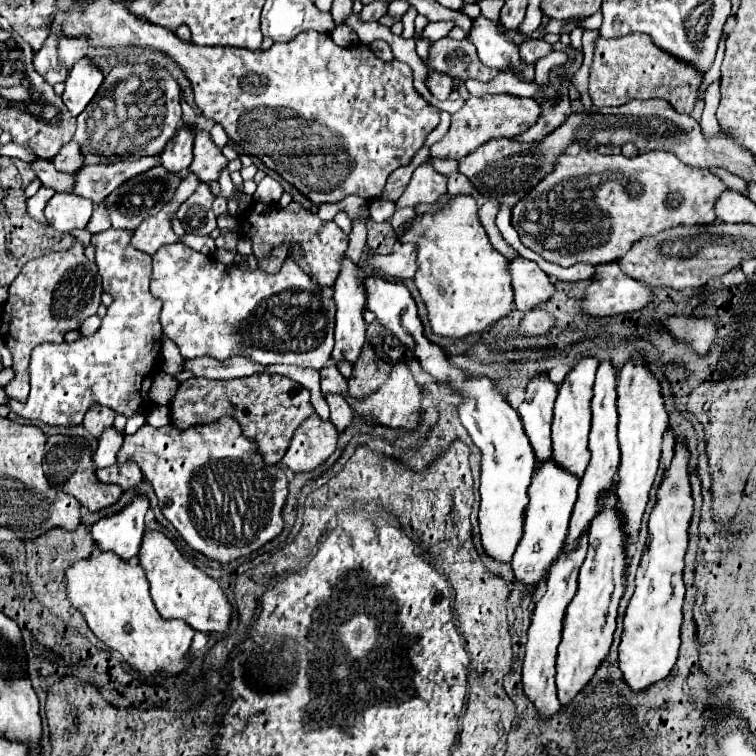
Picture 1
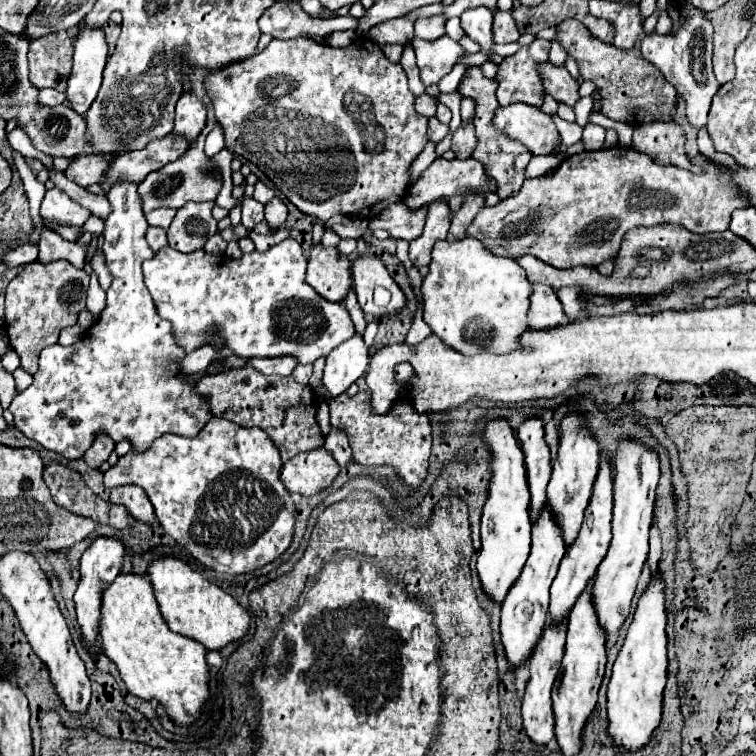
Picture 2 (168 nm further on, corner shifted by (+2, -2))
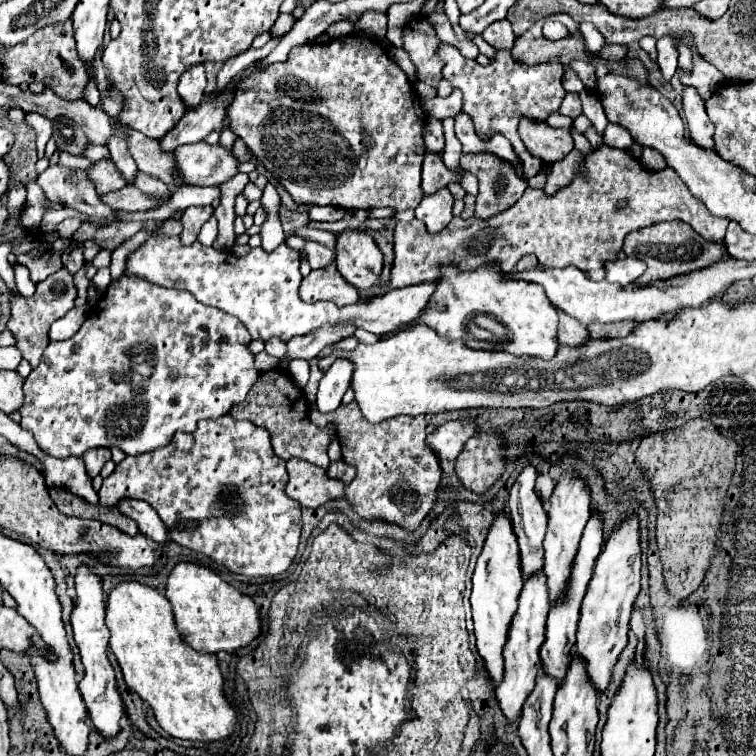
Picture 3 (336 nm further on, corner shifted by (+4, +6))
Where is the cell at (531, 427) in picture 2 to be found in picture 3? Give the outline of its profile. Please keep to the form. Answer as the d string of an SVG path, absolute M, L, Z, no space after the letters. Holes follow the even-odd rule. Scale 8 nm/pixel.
M532 466L524 468L522 474L518 476L518 480L514 482L514 486L510 490L510 500L508 500L510 520L512 520L512 526L516 530L516 540L518 540L518 548L520 548L520 566L522 566L524 580L528 580L528 576L534 576L536 572L540 572L544 566L542 540L544 540L544 532L546 532L546 512L542 508L542 500L534 492L536 476L538 474Z

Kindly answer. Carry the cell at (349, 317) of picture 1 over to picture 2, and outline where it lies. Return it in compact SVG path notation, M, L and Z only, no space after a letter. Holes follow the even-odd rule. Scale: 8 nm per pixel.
M354 332L354 336L340 346L336 346L326 358L324 380L328 396L338 396L348 390L352 382L366 374L368 368L368 346L364 344L362 334Z

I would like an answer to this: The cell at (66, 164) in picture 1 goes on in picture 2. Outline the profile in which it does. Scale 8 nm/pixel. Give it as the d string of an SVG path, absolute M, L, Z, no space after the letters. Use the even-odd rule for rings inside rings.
M82 154L72 158L64 174L80 186L90 186L102 182L102 174L106 172L106 168L108 168L108 160L102 154Z

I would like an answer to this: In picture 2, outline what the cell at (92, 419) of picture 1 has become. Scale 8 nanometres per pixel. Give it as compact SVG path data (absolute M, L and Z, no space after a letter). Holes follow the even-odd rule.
M96 436L94 438L94 444L86 450L86 454L84 454L84 460L86 460L86 464L90 466L90 468L98 468L104 460L108 460L108 456L110 456L110 452L114 450L114 442L110 442L108 440L108 436Z

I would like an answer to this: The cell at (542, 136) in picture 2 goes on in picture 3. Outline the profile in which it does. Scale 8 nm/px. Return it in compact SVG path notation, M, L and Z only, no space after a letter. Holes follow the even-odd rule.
M526 118L520 122L520 138L524 140L528 152L544 162L564 160L574 148L570 130L550 128L546 122L534 122Z

